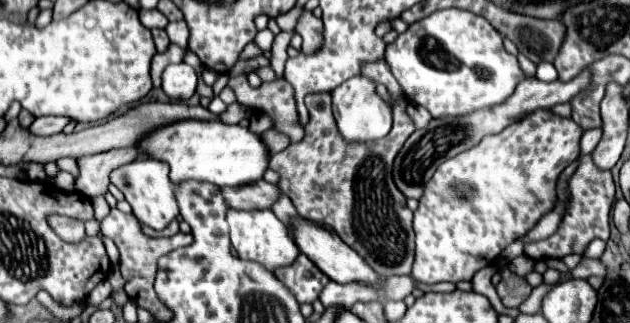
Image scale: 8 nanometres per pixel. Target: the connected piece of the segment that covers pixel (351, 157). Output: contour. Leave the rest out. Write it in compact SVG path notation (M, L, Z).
M317 92L317 94L309 94L309 98L305 98L307 110L309 110L309 122L305 126L305 138L301 144L291 144L289 148L285 148L283 152L277 152L271 160L269 160L269 168L275 170L279 174L279 182L277 186L281 186L279 190L285 192L293 206L297 208L297 212L307 218L313 220L321 226L333 228L339 238L343 242L349 242L349 246L383 278L395 276L395 274L411 274L411 266L413 266L413 228L411 228L411 220L413 220L413 212L407 208L405 204L405 196L401 194L401 190L395 186L393 182L393 160L399 154L401 146L405 144L405 140L415 132L415 124L407 114L407 98L401 94L401 98L395 102L393 108L393 128L391 132L381 138L381 140L373 140L373 142L345 142L343 136L337 130L337 122L333 118L331 112L331 92Z

